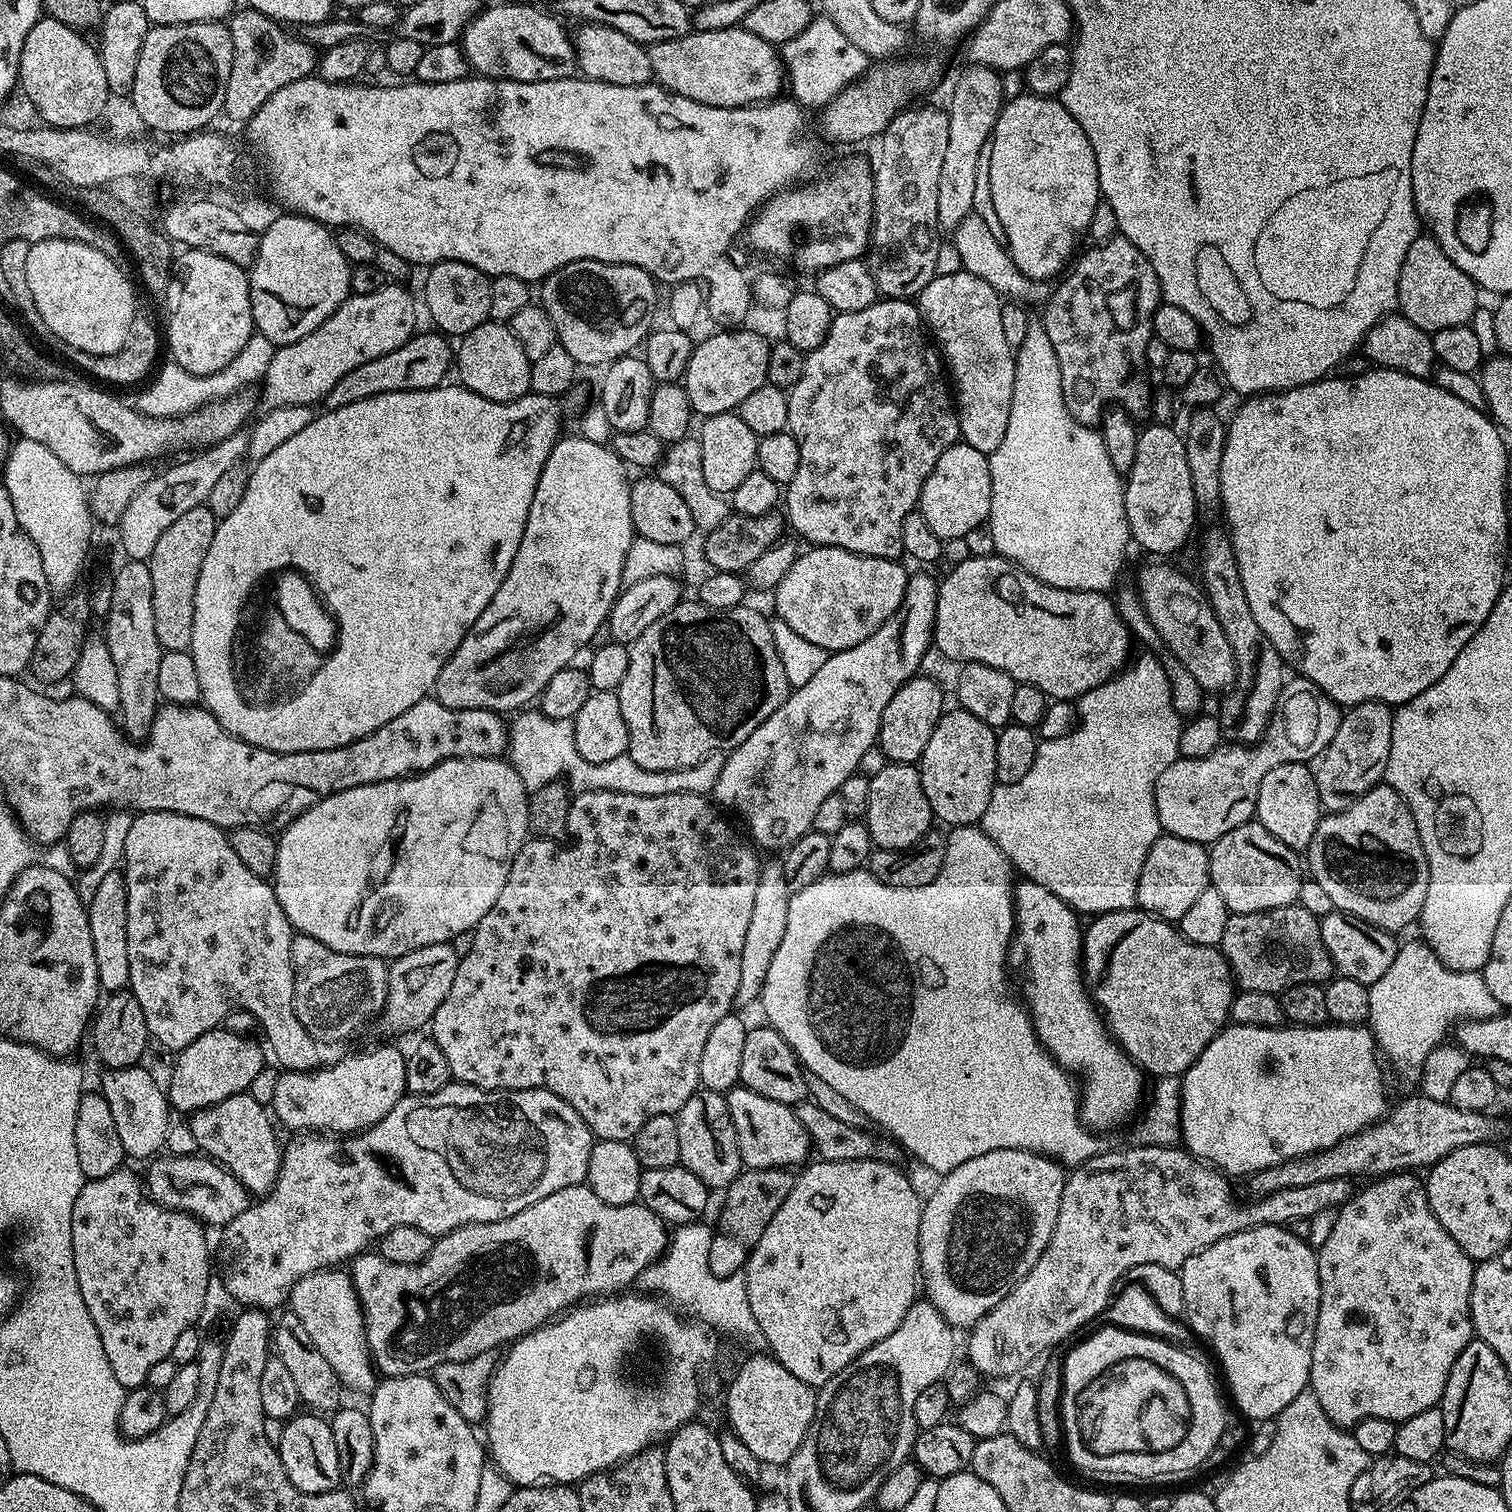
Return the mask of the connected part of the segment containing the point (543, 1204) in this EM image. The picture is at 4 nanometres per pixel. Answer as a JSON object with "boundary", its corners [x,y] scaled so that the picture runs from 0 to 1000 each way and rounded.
{"boundary":[[[386,782],[366,787],[337,806],[302,812],[290,818],[284,829],[275,836],[258,835],[241,827],[231,834],[231,843],[241,868],[246,901],[255,911],[276,910],[285,908],[292,901],[306,901],[330,892],[333,886],[343,886],[384,861],[412,855],[415,849],[420,850],[425,840],[438,831],[442,819],[442,810],[427,796],[403,798]]]}

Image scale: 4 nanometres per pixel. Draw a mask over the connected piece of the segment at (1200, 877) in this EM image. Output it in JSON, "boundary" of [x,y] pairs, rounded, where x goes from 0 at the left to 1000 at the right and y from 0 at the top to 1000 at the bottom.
{"boundary":[[[768,552],[763,557],[758,565],[758,570],[755,570],[755,578],[753,578],[753,589],[751,589],[751,597],[753,603],[759,603],[767,608],[780,610],[784,601],[795,591],[795,589],[800,587],[799,581],[799,561],[792,557],[787,557],[784,554],[779,554]]]}

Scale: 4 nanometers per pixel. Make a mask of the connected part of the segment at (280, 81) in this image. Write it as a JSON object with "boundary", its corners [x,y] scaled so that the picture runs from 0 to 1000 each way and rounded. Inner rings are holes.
{"boundary":[[[163,4],[159,5],[153,9],[149,16],[153,28],[153,46],[152,52],[149,54],[149,65],[148,65],[147,76],[151,77],[153,79],[163,79],[168,76],[183,60],[187,60],[187,57],[192,57],[192,54],[197,54],[200,52],[207,50],[210,45],[210,32],[206,29],[202,28],[200,23],[194,22],[184,13],[180,13],[176,9]]]}

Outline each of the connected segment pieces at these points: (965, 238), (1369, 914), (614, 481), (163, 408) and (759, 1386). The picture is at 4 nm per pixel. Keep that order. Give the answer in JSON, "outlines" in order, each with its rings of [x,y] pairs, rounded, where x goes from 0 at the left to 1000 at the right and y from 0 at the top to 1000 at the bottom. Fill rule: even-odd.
{"outlines":[[[[644,142],[634,148],[632,153],[629,154],[628,160],[634,165],[634,171],[636,171],[637,179],[649,184],[649,187],[654,188],[658,193],[661,194],[662,196],[666,197],[667,199],[677,200],[680,202],[685,200],[687,202],[688,200],[692,199],[694,195],[694,188],[680,185],[679,181],[676,181],[676,179],[673,179],[673,176],[671,176],[669,167],[663,161],[659,151],[655,147],[654,148],[647,142]]],[[[915,517],[911,519],[909,521],[907,521],[906,523],[899,526],[895,532],[890,533],[890,536],[874,539],[872,546],[869,549],[869,554],[866,557],[865,562],[864,562],[864,574],[864,576],[865,574],[868,576],[866,577],[867,581],[870,582],[872,586],[877,588],[877,591],[880,593],[880,597],[883,603],[897,606],[899,608],[906,610],[909,612],[911,612],[914,615],[921,618],[926,618],[926,616],[927,616],[931,611],[936,612],[937,609],[938,609],[940,597],[943,597],[943,586],[946,586],[946,573],[943,570],[943,565],[939,556],[938,546],[935,544],[935,538],[930,533],[929,528]]],[[[383,287],[375,288],[368,291],[364,303],[361,303],[361,308],[358,308],[343,366],[340,366],[329,393],[324,396],[324,401],[319,403],[312,417],[290,446],[287,462],[292,467],[300,470],[323,468],[336,472],[351,466],[349,465],[356,461],[361,451],[369,443],[376,441],[380,437],[378,436],[394,422],[394,417],[400,415],[405,399],[411,391],[414,366],[417,366],[419,356],[416,310],[402,294],[390,292]]],[[[167,221],[165,226],[157,231],[157,237],[152,239],[152,242],[147,242],[142,247],[132,249],[126,247],[126,245],[120,245],[120,242],[111,239],[108,244],[106,243],[103,247],[102,251],[97,255],[98,257],[89,265],[89,269],[97,275],[125,275],[127,272],[132,272],[137,267],[142,267],[144,265],[149,265],[150,262],[155,262],[157,259],[163,257],[164,254],[174,252],[176,245],[179,242],[179,237],[183,233],[183,228],[179,228],[177,224]]],[[[510,896],[497,897],[489,902],[484,916],[481,918],[481,939],[483,946],[493,954],[493,959],[503,966],[503,969],[521,969],[522,964],[530,955],[540,932],[540,919],[525,911]]]]}

